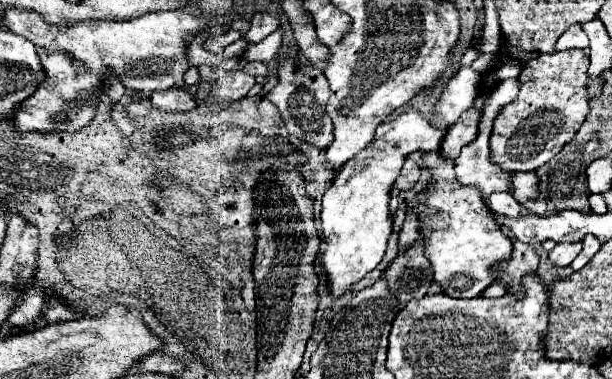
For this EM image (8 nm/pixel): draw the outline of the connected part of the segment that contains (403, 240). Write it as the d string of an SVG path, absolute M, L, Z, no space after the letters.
M409 211L405 217L405 223L403 223L403 229L399 233L399 249L403 249L405 245L409 245L417 239L421 239L421 235L417 233L417 215L411 215L411 211Z

